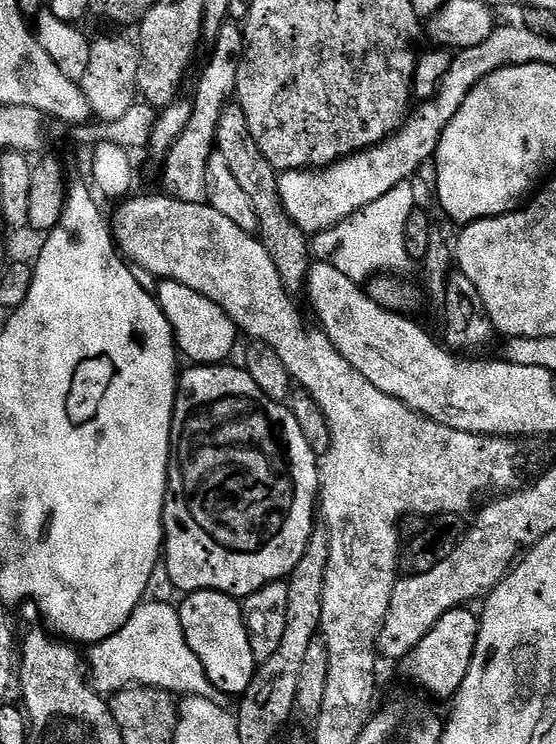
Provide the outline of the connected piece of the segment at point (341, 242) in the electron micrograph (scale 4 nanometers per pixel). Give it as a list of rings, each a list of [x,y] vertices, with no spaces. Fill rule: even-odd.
[[[413,176],[410,183],[394,186],[390,194],[382,194],[378,202],[370,202],[361,212],[338,222],[330,230],[315,233],[310,240],[311,255],[321,264],[334,265],[357,282],[368,282],[377,274],[396,274],[399,268],[409,266],[406,230],[414,205],[417,209],[432,210],[438,204],[435,187],[422,177]]]

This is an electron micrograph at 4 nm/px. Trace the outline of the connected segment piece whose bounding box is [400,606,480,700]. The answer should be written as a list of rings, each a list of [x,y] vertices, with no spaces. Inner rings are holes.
[[[461,606],[444,614],[435,624],[434,629],[422,638],[418,646],[410,655],[405,656],[401,663],[400,667],[405,674],[431,697],[453,699],[457,690],[461,688],[462,682],[465,681],[480,629],[479,617],[470,611],[472,610]]]

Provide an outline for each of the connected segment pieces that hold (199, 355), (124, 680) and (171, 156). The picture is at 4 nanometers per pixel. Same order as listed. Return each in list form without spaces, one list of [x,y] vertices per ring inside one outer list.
[[[173,280],[159,281],[154,295],[170,322],[179,355],[183,359],[185,356],[188,362],[196,366],[223,364],[229,359],[228,355],[236,348],[238,329],[236,323],[218,305],[210,302],[210,298],[190,290],[190,286],[182,286],[182,282]]]
[[[143,601],[136,607],[114,635],[93,645],[86,660],[92,673],[95,690],[104,696],[112,696],[124,688],[160,688],[177,696],[213,699],[214,689],[199,656],[190,648],[182,630],[178,609],[164,602]]]
[[[229,22],[218,30],[218,38],[211,41],[212,53],[208,56],[208,65],[200,72],[200,81],[196,84],[196,96],[191,97],[192,113],[186,130],[174,142],[174,146],[163,157],[164,188],[169,196],[175,196],[182,202],[202,204],[208,198],[208,163],[216,147],[216,127],[222,110],[236,95],[238,66],[244,61],[244,29],[239,23]]]

